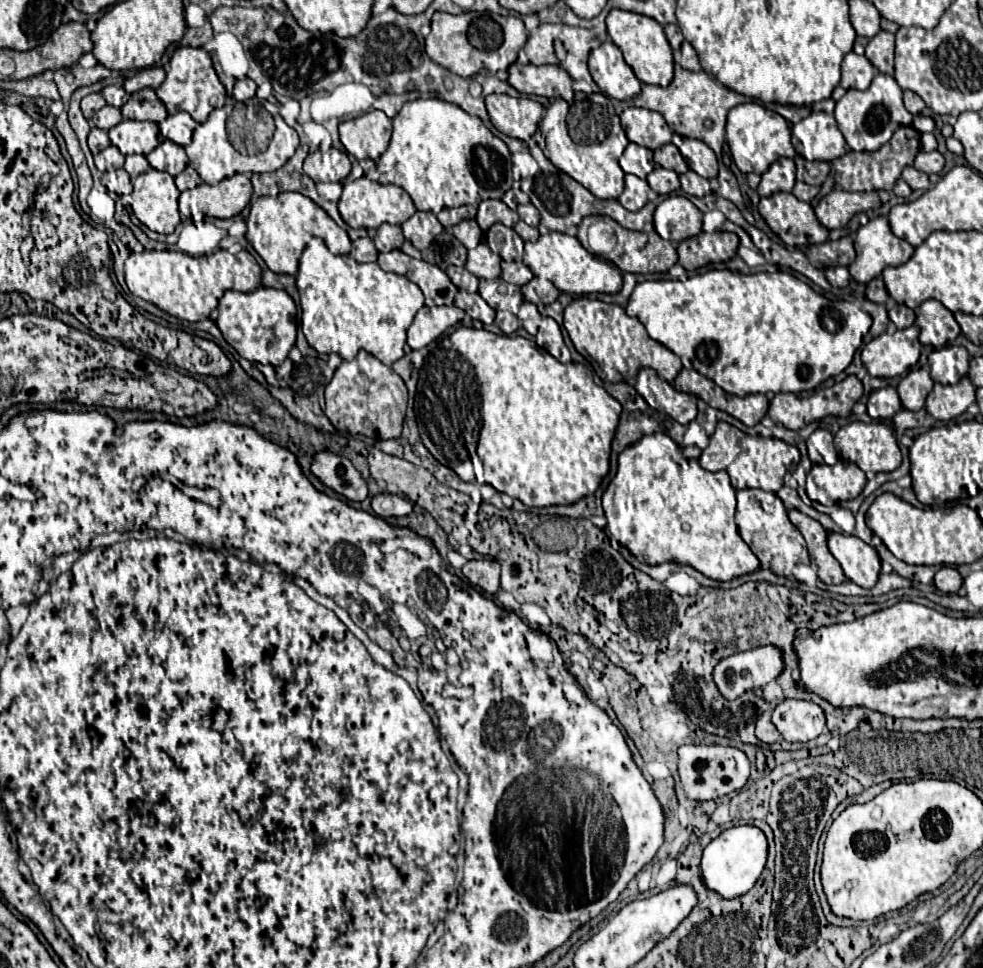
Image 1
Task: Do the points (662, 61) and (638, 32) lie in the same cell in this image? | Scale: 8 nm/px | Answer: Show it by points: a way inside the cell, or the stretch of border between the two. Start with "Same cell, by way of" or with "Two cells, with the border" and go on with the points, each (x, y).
Same cell, by way of (651, 46)

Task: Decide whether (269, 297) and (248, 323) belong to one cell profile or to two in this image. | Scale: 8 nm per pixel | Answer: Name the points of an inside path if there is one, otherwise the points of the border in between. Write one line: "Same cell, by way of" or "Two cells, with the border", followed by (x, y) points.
Same cell, by way of (256, 300), (251, 324)

